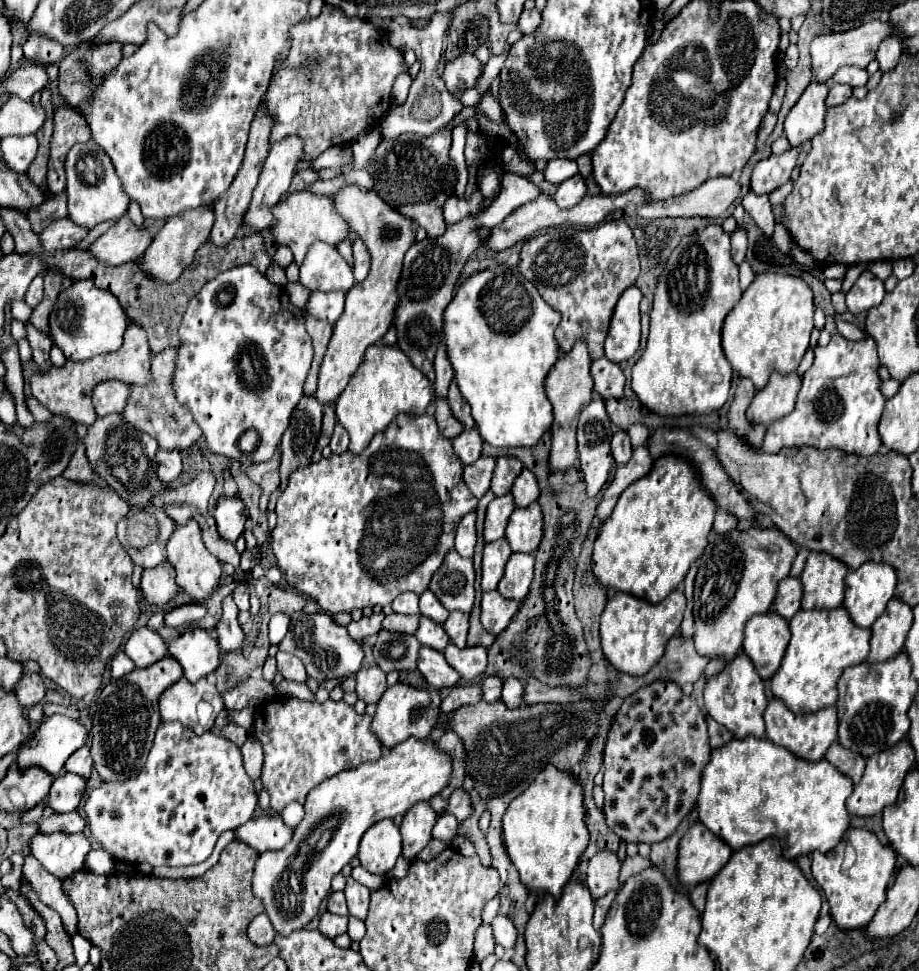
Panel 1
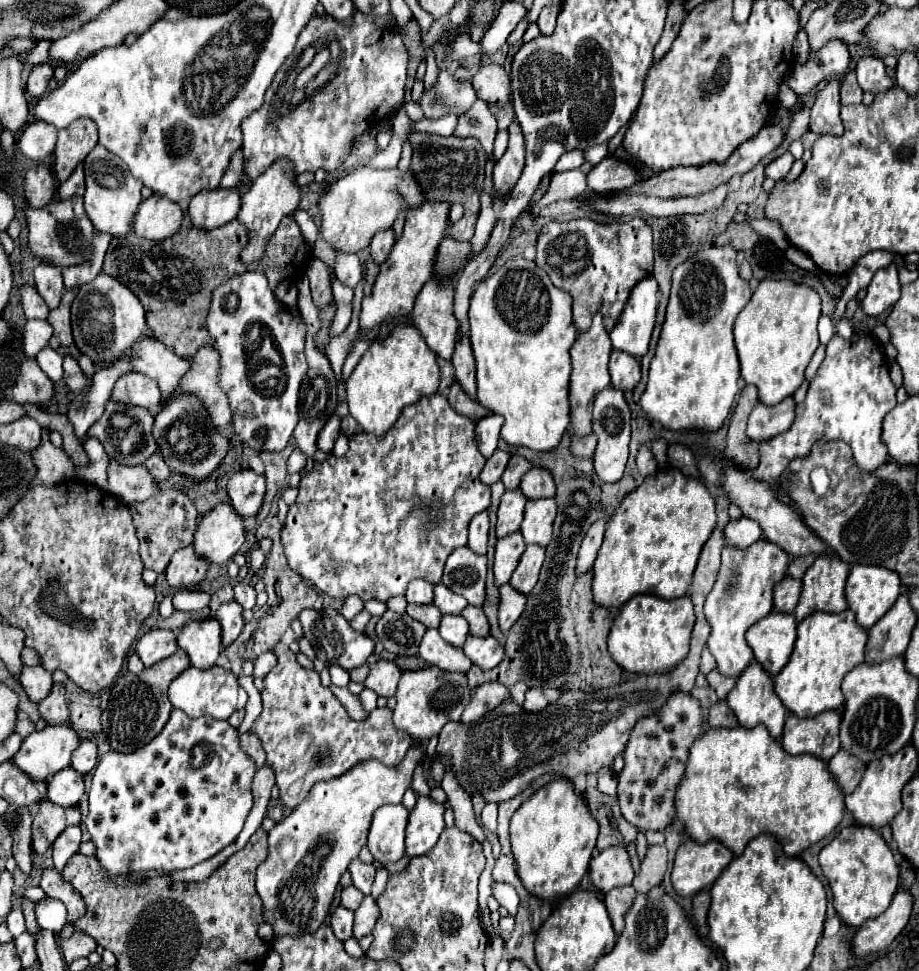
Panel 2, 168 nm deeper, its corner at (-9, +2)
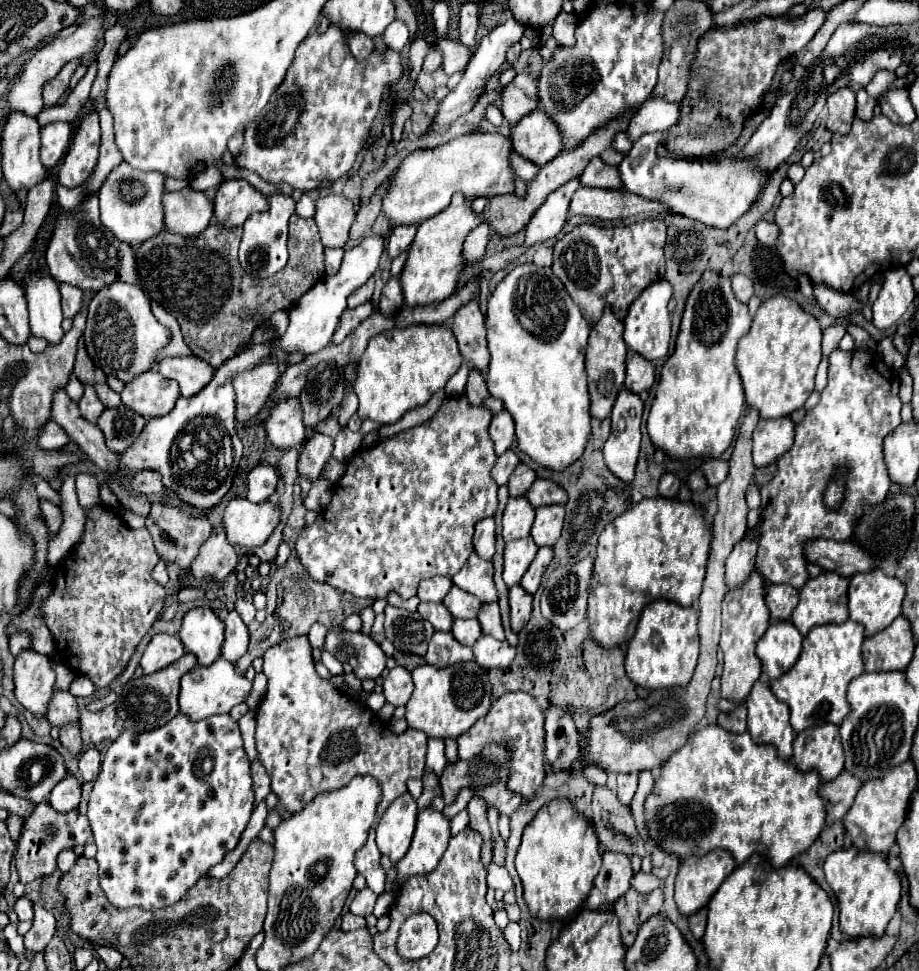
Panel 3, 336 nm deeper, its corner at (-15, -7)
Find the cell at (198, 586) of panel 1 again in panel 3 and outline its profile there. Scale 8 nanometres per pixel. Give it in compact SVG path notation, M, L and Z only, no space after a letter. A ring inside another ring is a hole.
M232 498L224 512L224 530L234 546L260 546L278 526L280 514L280 506L272 500L254 504L248 498Z

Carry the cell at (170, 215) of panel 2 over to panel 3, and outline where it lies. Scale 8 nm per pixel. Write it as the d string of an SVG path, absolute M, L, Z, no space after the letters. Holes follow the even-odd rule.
M186 186L180 192L164 194L164 222L166 230L182 236L200 234L212 220L212 200L204 192Z

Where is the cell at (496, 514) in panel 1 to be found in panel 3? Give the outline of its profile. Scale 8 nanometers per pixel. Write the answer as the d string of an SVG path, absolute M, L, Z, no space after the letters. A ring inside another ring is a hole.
M524 496L510 498L502 518L504 542L530 536L532 522L534 522L534 506Z

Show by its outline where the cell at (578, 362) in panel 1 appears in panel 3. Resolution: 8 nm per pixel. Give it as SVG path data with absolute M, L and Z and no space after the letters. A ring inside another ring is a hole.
M606 306L602 318L592 326L588 350L586 350L586 372L588 372L588 388L590 388L590 400L592 400L592 408L590 408L592 418L604 420L612 412L614 400L624 384L624 374L626 374L624 362L626 362L628 346L622 338L622 332L624 332L624 322L620 318L616 320L612 308Z

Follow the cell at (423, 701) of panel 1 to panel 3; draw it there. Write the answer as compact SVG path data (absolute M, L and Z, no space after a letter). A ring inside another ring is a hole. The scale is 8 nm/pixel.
M462 662L456 666L448 666L444 670L422 664L412 670L412 678L414 678L416 690L406 704L406 720L408 720L410 728L424 730L430 738L458 738L478 718L484 718L492 706L492 684L488 680L488 672L482 666L478 666L476 662Z

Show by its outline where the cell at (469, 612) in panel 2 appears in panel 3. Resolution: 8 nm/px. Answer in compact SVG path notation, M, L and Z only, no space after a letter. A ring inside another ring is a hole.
M498 602L484 604L480 614L478 614L478 620L480 620L480 626L482 626L484 634L490 634L498 640L504 640L504 628L502 628L502 620L500 620Z

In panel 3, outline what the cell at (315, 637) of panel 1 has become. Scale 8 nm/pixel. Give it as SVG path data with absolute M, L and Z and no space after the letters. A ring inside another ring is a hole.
M334 628L328 634L324 650L336 654L338 660L350 662L354 674L364 678L378 678L386 668L386 654L382 652L380 644L376 644L370 636L362 632L346 632L342 628Z

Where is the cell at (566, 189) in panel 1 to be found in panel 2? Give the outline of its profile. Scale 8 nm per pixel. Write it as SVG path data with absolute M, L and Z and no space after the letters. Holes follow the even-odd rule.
M608 157L608 159L602 159L596 167L592 167L586 181L588 181L588 191L602 195L602 193L630 187L638 179L636 179L636 171L630 163Z

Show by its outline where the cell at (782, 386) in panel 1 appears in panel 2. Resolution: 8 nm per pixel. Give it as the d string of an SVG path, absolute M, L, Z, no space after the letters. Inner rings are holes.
M792 397L780 401L778 405L758 403L750 413L746 435L756 441L772 439L774 435L790 429L794 421L794 413L796 413L796 403Z

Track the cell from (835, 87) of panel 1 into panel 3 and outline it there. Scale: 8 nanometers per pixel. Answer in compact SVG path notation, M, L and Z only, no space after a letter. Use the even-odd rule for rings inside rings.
M862 88L862 90L858 90L856 100L858 100L858 104L856 104L856 116L862 118L862 120L872 118L872 114L874 114L874 106L876 106L876 98L868 96L866 90Z

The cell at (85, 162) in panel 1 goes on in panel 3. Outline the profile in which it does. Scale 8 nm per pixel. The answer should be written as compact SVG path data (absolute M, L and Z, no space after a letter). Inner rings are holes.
M122 162L108 174L104 184L100 186L98 196L100 196L100 220L106 228L114 232L118 240L138 246L140 242L146 242L148 238L164 230L164 208L162 208L164 174L136 170L128 166L128 162Z

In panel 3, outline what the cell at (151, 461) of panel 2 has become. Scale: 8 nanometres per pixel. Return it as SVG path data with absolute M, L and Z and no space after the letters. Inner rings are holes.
M152 470L138 472L138 474L130 480L130 488L132 488L132 492L136 492L136 494L146 494L146 496L164 492L160 474L156 474L156 472L152 472Z

